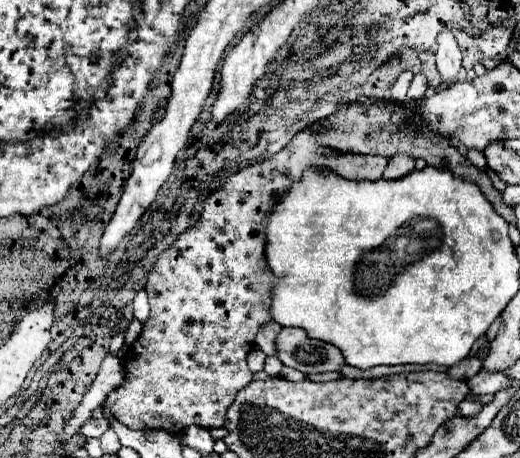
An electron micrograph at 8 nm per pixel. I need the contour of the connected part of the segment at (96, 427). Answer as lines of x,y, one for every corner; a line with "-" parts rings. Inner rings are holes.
98,408
96,412
94,412
94,416
82,426
82,434
86,434
88,438
100,438
102,436
102,432
106,430
106,418
104,418
104,414
102,414
102,408

